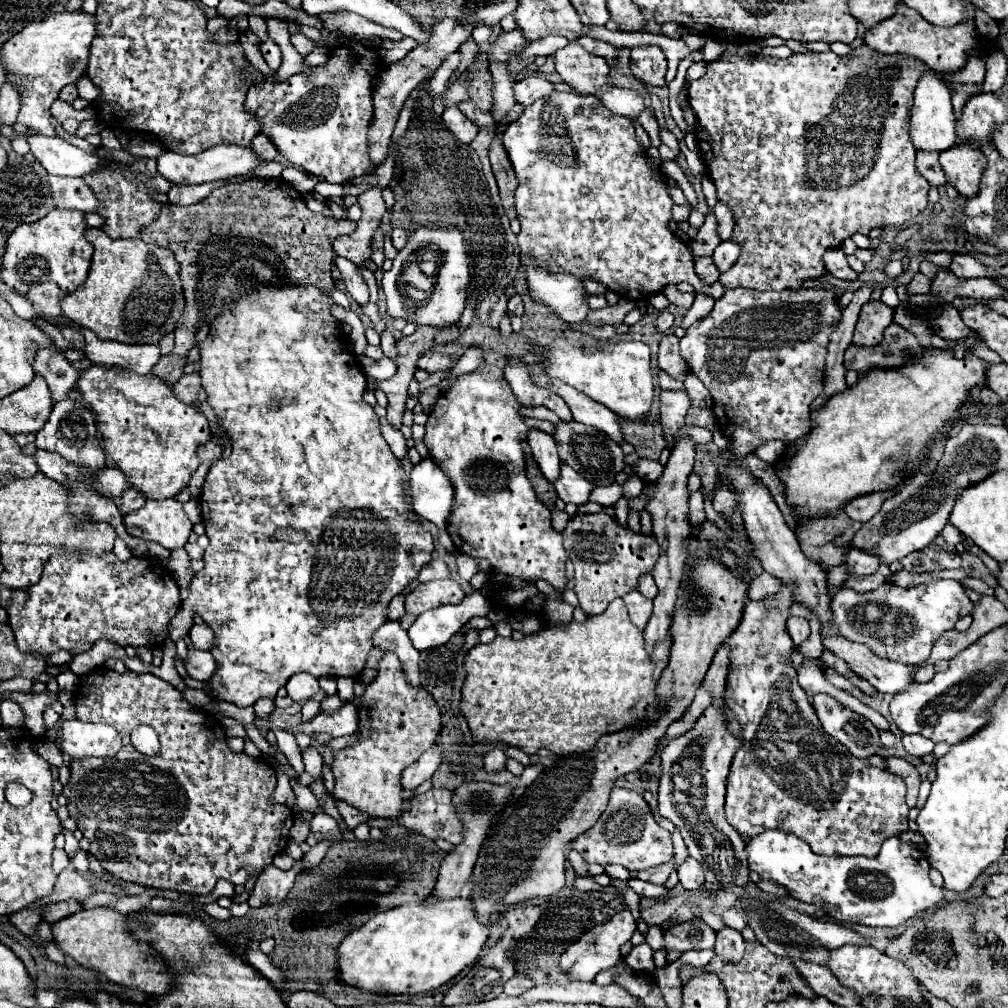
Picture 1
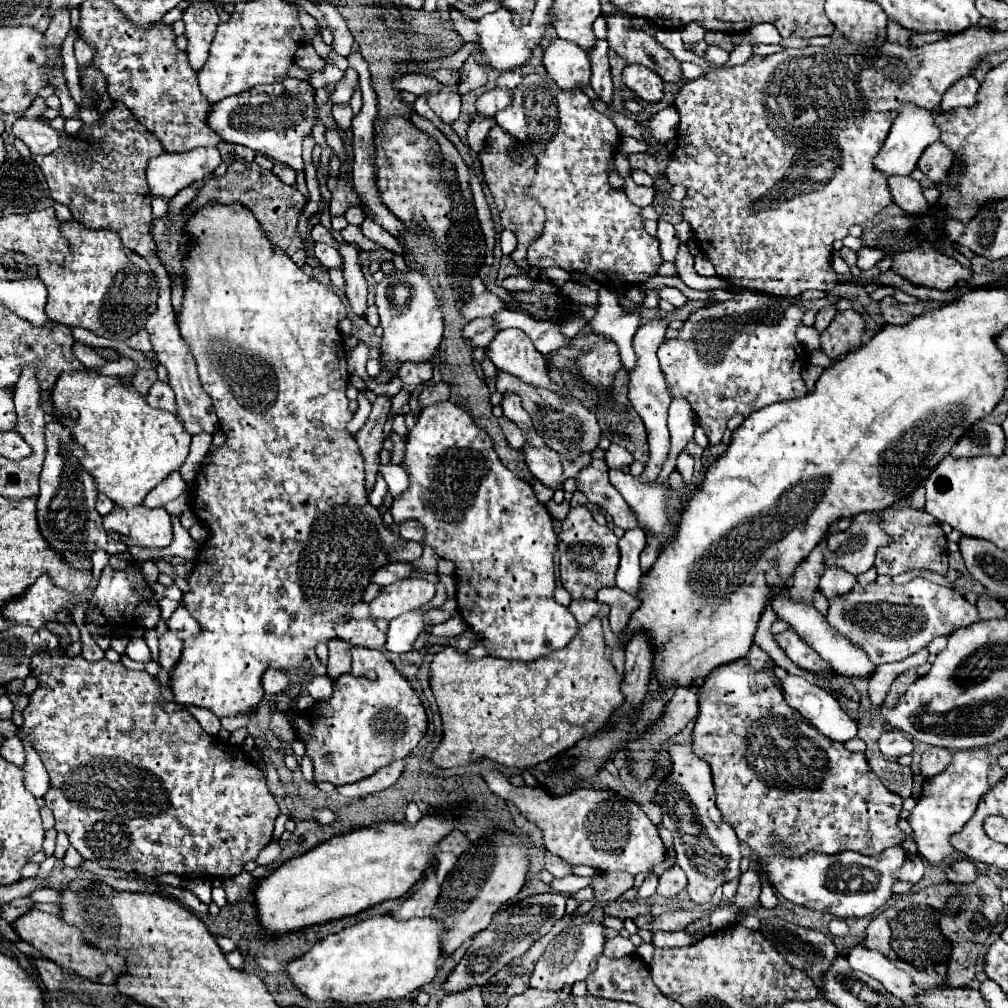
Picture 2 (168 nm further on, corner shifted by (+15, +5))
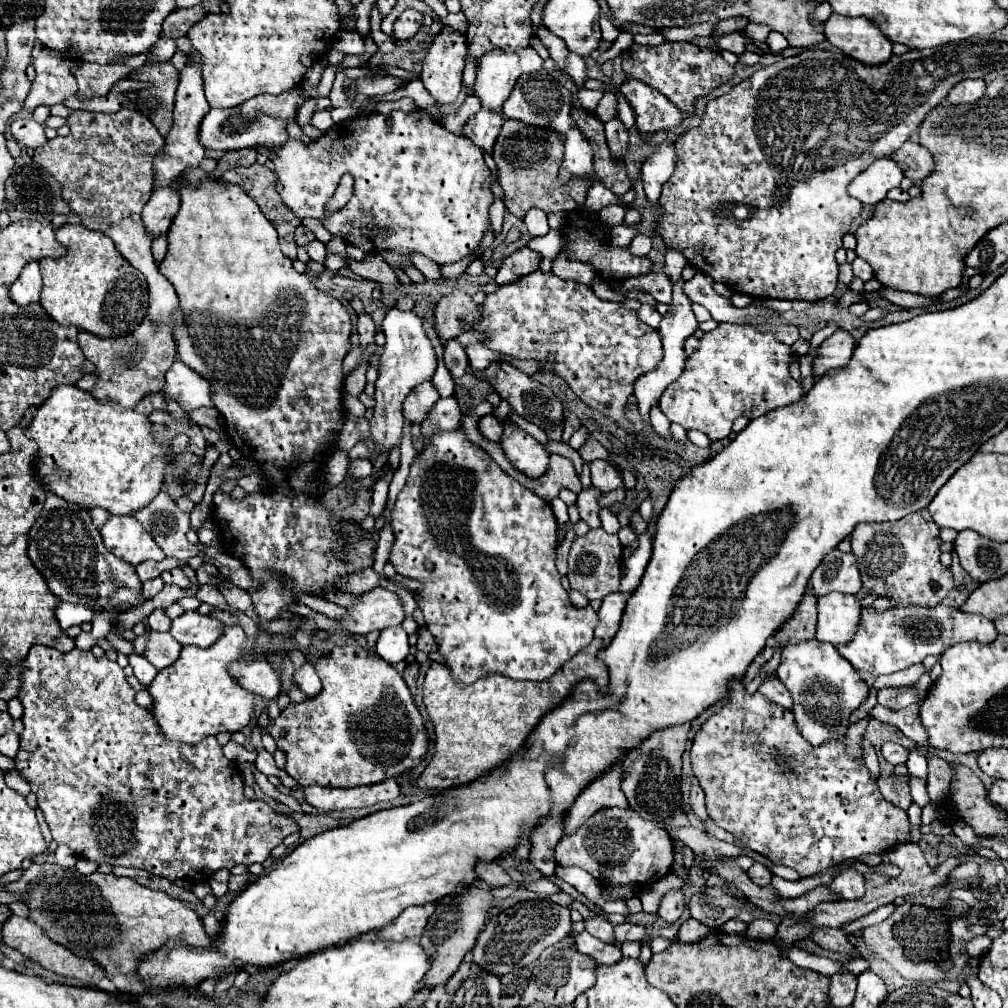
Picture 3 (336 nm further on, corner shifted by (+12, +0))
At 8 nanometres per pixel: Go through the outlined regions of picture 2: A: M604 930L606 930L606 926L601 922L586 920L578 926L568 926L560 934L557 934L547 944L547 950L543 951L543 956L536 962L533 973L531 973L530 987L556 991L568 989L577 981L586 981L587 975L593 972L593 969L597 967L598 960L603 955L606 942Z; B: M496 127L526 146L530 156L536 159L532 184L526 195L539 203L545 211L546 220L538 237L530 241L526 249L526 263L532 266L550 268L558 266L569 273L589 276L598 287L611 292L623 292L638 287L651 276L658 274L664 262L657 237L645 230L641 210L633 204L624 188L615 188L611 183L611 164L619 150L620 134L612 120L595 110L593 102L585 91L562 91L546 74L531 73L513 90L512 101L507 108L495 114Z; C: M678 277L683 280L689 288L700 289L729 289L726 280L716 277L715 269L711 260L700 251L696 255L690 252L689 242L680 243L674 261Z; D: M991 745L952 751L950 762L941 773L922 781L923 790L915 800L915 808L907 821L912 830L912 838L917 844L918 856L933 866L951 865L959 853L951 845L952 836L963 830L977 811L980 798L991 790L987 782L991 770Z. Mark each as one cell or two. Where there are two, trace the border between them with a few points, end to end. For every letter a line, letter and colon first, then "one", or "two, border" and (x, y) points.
A: one
B: one
C: two, border (694, 255), (694, 269), (701, 275), (714, 276)
D: one

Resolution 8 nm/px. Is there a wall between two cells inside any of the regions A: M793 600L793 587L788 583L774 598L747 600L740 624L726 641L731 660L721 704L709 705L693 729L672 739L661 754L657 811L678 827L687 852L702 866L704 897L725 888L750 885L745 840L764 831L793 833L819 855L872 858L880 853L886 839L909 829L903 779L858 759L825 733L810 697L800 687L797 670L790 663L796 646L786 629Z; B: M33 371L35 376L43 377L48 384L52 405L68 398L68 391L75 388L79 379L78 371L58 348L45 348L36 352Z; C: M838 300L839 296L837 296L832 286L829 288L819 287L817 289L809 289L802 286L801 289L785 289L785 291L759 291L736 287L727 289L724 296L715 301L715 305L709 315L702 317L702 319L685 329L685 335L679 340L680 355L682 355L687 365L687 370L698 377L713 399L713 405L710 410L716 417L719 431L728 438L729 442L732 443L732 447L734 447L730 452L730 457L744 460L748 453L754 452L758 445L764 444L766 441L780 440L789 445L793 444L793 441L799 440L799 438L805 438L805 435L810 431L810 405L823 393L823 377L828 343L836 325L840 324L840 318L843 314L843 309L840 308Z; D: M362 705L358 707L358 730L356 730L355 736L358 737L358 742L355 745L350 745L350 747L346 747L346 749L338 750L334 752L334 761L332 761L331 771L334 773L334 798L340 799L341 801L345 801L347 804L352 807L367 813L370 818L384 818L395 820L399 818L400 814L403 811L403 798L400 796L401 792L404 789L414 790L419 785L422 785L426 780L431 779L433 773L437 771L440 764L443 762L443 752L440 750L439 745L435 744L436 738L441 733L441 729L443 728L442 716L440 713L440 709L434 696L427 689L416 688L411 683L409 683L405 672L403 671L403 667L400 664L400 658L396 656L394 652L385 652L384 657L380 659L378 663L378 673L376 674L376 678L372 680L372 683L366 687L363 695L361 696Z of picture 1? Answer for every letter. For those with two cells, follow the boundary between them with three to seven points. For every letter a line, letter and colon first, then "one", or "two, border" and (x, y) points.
A: two, border (721, 704), (726, 728), (740, 741), (726, 778), (724, 814), (727, 822), (745, 839)
B: one
C: one
D: two, border (434, 744), (400, 773), (400, 784), (403, 787)

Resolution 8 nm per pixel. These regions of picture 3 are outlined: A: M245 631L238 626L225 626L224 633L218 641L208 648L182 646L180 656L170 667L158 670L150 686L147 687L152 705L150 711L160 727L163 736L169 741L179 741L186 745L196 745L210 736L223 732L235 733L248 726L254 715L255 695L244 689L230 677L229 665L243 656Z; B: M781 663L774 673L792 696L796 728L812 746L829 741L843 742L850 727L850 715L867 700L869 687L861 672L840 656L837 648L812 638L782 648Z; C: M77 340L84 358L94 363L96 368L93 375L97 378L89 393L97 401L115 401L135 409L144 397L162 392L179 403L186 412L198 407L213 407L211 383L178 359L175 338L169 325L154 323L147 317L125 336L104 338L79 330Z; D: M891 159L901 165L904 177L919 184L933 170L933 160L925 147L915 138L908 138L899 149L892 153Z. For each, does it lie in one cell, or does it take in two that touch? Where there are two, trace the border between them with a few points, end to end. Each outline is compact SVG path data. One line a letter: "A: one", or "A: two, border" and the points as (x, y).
A: one
B: one
C: two, border (177, 358), (164, 374), (162, 391)
D: one

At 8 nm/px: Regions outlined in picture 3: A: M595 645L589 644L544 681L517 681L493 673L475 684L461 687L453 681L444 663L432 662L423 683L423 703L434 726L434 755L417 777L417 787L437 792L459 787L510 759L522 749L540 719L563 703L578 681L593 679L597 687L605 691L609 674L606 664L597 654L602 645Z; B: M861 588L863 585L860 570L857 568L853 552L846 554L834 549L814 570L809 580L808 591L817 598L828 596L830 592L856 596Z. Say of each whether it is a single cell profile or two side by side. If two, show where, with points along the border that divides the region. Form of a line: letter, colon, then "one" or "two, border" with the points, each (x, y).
A: one
B: one

